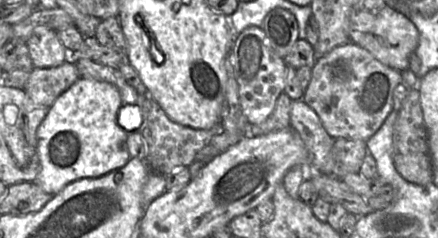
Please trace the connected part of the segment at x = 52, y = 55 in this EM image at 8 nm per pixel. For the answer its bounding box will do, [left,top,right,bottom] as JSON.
[26,29,72,67]

